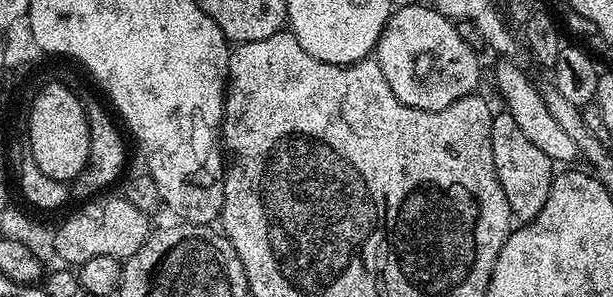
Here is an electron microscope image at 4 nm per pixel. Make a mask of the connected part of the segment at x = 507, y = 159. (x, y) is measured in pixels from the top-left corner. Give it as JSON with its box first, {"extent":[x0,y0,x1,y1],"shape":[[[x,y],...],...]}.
{"extent":[490,110,554,222],"shape":[[[506,110],[497,111],[492,117],[490,146],[494,150],[494,170],[498,174],[498,182],[502,182],[502,194],[506,194],[513,217],[520,222],[534,219],[542,206],[546,206],[546,198],[550,198],[554,161],[542,154],[526,134],[522,134],[518,122],[514,122]]]}

